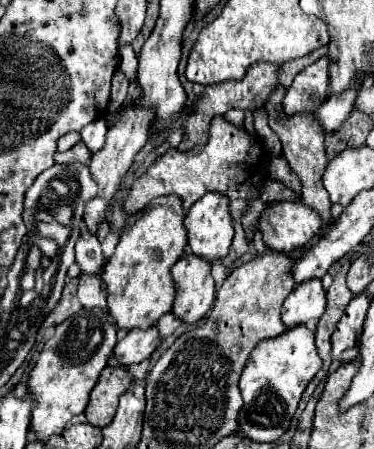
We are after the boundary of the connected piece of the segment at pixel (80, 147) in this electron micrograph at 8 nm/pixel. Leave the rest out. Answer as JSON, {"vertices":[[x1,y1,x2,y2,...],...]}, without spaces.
{"vertices":[[78,142,74,148,70,148,68,152,56,152,56,164,62,164,62,162,74,162,74,160,78,160,78,162,82,162,82,164,88,164,90,162,90,152,88,152,88,148,82,144,82,142]]}

